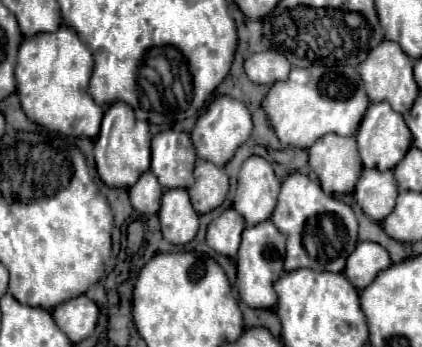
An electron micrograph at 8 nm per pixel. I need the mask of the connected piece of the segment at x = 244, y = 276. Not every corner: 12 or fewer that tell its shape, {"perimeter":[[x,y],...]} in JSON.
{"perimeter":[[270,222],[242,232],[236,288],[252,308],[276,308],[284,238]]}

